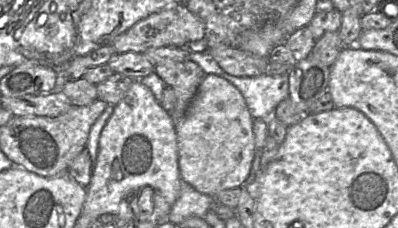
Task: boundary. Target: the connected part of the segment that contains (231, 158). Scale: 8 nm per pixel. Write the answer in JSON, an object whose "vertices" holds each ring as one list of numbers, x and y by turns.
{"vertices":[[205,75,186,115,176,124,181,180,209,196,243,187,256,154,253,120,243,95,233,84,218,75]]}

